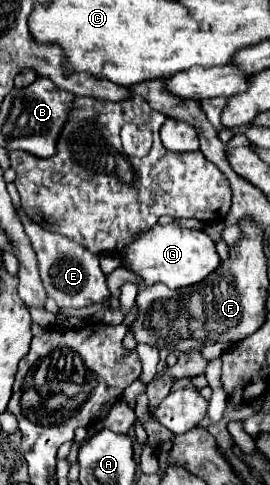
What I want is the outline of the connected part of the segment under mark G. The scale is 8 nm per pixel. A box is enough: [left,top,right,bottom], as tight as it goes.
[123,223,219,289]

